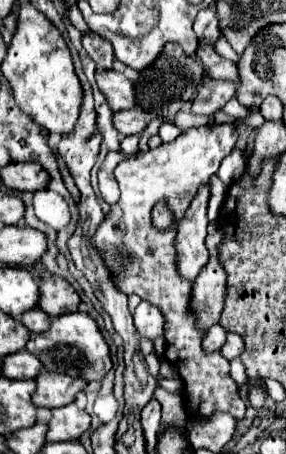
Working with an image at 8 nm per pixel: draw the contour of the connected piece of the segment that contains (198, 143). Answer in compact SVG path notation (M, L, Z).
M234 124L190 128L170 144L160 144L158 148L148 150L146 154L132 156L120 162L114 170L122 192L120 200L104 216L90 242L100 252L100 258L104 260L104 266L112 274L112 280L120 288L120 292L128 296L136 294L162 312L166 338L164 356L172 364L176 364L178 374L184 382L188 414L210 416L216 410L226 410L232 412L238 420L242 420L246 412L246 402L240 398L238 386L230 378L228 360L222 356L222 352L208 354L200 348L200 340L204 334L194 326L196 318L190 310L188 292L192 292L192 282L180 280L180 274L176 274L176 230L160 232L152 226L150 220L150 210L158 202L158 198L168 198L168 206L178 222L194 200L200 186L206 184L206 180L218 172L220 162L232 152L236 138L238 132Z

